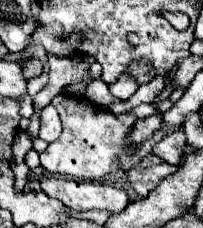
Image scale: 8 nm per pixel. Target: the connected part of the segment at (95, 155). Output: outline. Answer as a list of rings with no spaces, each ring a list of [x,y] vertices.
[[[57,95],[51,103],[61,115],[63,131],[61,137],[49,143],[47,151],[41,153],[41,165],[49,173],[65,173],[75,179],[103,179],[107,173],[117,169],[117,155],[133,149],[133,145],[125,143],[125,135],[129,133],[129,127],[133,127],[137,119],[135,115],[115,115],[91,105],[85,97],[77,99],[77,95]]]

